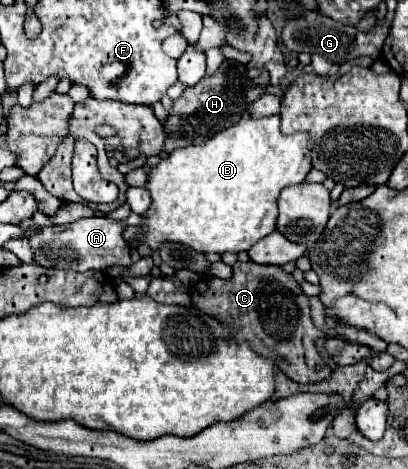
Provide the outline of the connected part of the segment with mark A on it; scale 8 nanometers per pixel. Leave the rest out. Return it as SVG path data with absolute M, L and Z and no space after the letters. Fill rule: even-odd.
M105 216L81 218L71 224L57 224L57 226L47 226L47 228L41 228L33 222L33 218L27 218L19 226L31 244L33 262L43 268L53 266L61 270L87 272L87 270L107 270L111 266L131 266L129 246L121 236L125 226ZM29 230L35 230L35 232L29 234Z

